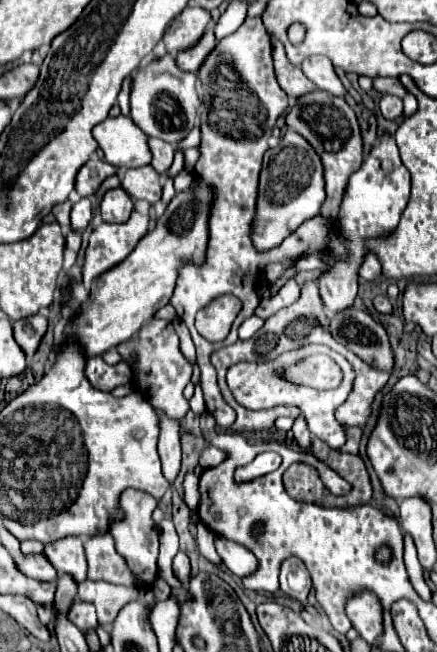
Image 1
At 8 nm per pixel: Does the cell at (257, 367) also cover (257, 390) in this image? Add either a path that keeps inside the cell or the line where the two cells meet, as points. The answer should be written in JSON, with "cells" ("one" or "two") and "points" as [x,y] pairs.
{"cells":"one","points":[[255,379]]}

